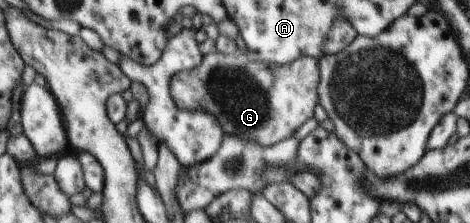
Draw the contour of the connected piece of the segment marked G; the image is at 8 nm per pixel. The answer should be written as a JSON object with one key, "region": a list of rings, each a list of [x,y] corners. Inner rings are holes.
{"region":[[[214,51],[198,67],[173,76],[170,91],[177,108],[207,111],[223,126],[225,135],[248,139],[263,150],[293,137],[309,118],[319,117],[319,79],[318,60],[311,57],[299,57],[275,74],[247,54]]]}

